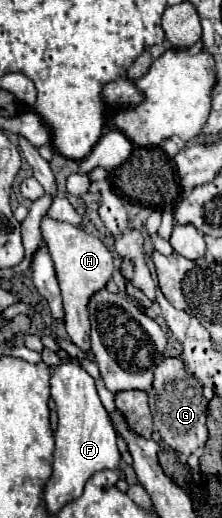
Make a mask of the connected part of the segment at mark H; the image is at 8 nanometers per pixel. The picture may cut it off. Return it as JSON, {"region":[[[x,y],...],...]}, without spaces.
{"region":[[[50,216],[42,218],[42,236],[46,240],[48,252],[56,266],[56,276],[60,282],[60,292],[62,292],[62,302],[64,302],[66,332],[78,348],[90,350],[88,302],[96,292],[104,290],[106,284],[112,280],[114,256],[96,236],[86,234],[82,228],[78,228],[70,222],[60,222]]]}

